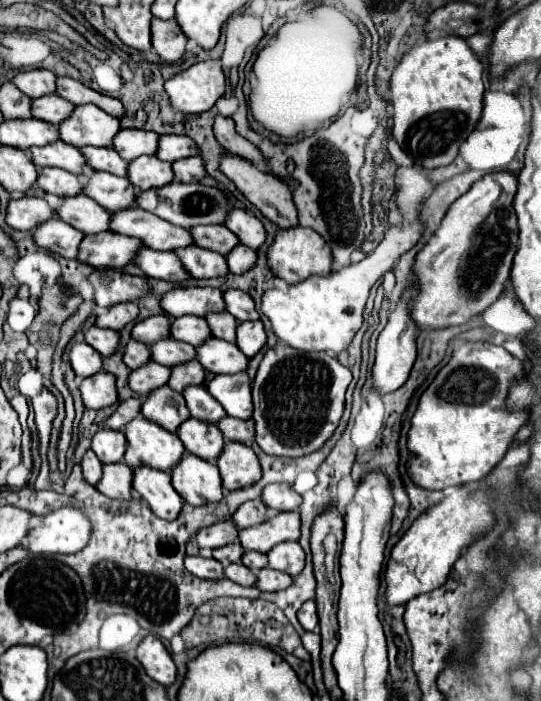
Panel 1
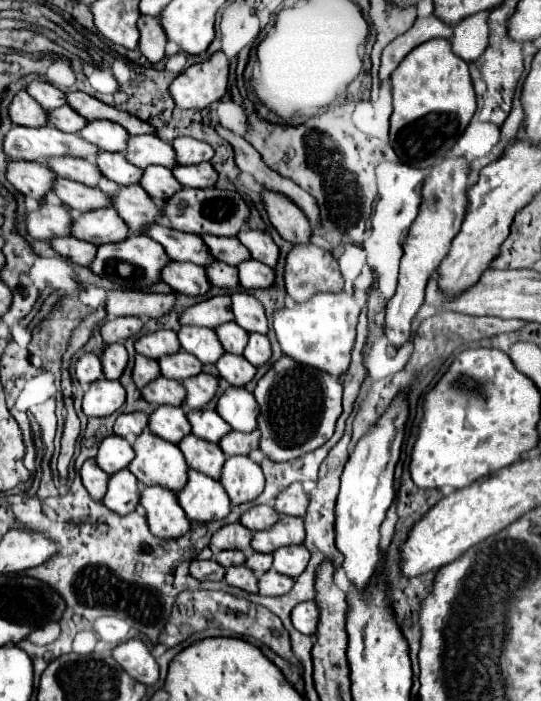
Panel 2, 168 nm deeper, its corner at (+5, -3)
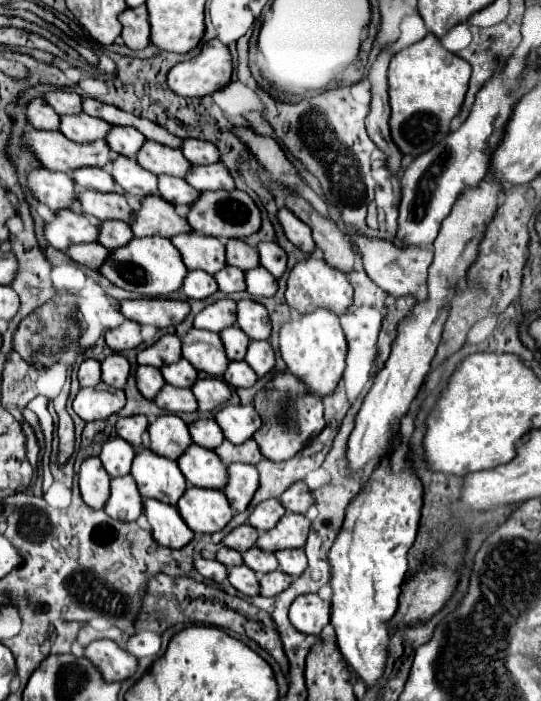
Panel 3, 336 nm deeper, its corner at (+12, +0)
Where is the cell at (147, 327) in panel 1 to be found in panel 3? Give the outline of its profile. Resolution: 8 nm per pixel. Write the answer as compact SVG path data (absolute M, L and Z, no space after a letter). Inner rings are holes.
M166 333L154 345L150 345L138 353L138 363L152 365L152 367L162 367L166 363L174 363L182 357L180 347L182 347L180 339L172 333Z

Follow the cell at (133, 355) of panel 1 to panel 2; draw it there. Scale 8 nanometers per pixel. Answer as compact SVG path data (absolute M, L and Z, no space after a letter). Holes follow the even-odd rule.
M141 354L135 356L135 368L133 368L133 380L139 390L143 390L147 384L157 380L161 376L161 368L157 360L141 358Z

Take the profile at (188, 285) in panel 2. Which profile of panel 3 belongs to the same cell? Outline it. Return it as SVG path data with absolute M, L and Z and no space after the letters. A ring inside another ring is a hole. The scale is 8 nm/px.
M188 271L184 281L182 281L182 291L186 297L206 299L214 291L218 291L218 285L216 285L214 277L204 273L204 271Z

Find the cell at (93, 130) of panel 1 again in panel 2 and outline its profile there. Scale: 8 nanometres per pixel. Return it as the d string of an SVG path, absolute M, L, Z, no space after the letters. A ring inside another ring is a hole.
M109 120L89 122L87 128L79 132L79 136L87 138L91 144L107 152L125 152L127 142L129 142L129 132L123 126Z

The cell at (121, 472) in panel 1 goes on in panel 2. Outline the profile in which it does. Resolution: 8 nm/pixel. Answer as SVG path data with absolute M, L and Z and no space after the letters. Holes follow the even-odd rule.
M121 470L111 476L109 490L103 498L103 504L115 514L131 514L139 504L139 486L137 478L129 470Z

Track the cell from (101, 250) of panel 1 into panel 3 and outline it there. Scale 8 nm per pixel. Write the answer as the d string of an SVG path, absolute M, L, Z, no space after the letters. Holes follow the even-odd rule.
M166 237L132 239L124 247L112 249L108 259L98 271L116 287L144 295L144 297L164 297L178 291L184 275L188 273L186 265L182 263L180 251Z

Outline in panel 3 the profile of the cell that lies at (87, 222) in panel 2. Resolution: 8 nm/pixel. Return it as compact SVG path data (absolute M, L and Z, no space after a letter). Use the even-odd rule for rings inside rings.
M102 221L98 225L98 243L102 243L106 249L122 247L132 239L132 231L128 223L124 221Z

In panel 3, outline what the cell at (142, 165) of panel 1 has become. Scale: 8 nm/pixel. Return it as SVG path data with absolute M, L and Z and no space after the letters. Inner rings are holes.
M158 175L158 195L172 205L190 205L200 195L184 179L172 175Z

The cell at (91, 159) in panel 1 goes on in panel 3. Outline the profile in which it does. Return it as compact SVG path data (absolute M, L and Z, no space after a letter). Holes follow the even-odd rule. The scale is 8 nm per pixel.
M112 155L112 161L108 165L108 171L112 173L112 179L122 185L126 193L132 193L136 197L144 195L156 195L156 175L142 169L134 159L124 155Z

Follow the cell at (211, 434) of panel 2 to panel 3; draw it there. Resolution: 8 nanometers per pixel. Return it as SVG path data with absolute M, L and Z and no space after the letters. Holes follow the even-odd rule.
M196 419L190 423L190 435L194 443L206 449L216 449L224 441L220 425L214 419Z

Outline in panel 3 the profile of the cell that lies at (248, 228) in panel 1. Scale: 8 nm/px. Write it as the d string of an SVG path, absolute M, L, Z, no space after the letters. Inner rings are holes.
M262 241L258 243L258 255L262 267L266 267L276 279L286 271L286 253L276 241Z

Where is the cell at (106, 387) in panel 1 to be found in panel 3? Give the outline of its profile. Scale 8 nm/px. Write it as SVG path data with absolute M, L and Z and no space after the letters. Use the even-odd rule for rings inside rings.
M104 383L96 387L84 387L74 399L74 411L84 421L108 419L112 413L118 413L126 403L124 391L108 387Z

